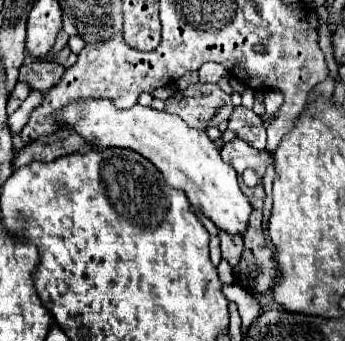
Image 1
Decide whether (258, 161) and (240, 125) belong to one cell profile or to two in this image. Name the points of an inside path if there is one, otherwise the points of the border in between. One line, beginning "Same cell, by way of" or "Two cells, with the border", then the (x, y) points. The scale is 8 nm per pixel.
Two cells, with the border (224, 143), (237, 138), (242, 139), (245, 143), (257, 149), (266, 150)

